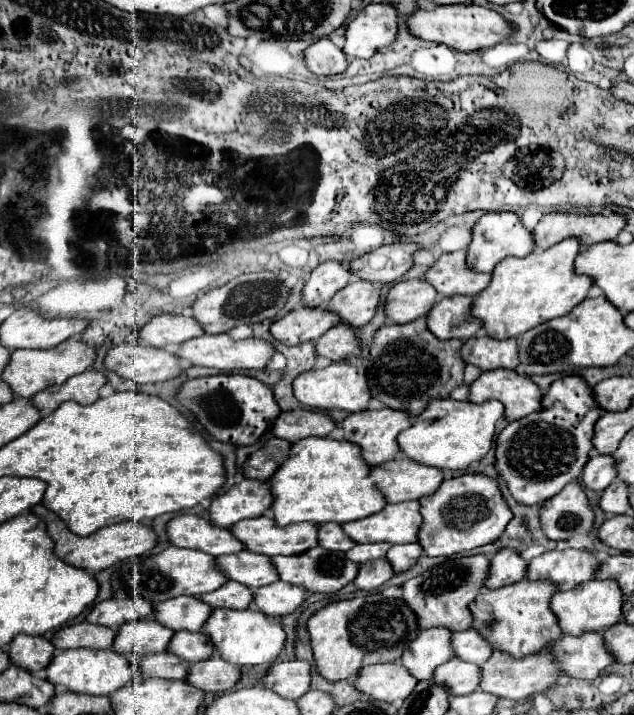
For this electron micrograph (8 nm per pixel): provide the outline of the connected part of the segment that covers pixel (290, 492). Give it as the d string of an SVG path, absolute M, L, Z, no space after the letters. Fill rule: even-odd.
M309 436L305 440L299 440L291 446L289 460L281 464L281 468L269 478L271 488L273 488L273 516L277 526L287 526L295 522L353 522L365 516L371 516L375 512L381 512L385 508L385 494L375 486L375 482L369 478L371 466L365 462L361 448L357 444L347 442L347 440L331 440L331 438L319 438L319 436Z

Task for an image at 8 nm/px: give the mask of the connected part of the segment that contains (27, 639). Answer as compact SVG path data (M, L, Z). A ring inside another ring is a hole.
M17 634L9 644L9 656L11 656L11 662L19 664L31 674L39 674L53 660L55 648L45 636Z

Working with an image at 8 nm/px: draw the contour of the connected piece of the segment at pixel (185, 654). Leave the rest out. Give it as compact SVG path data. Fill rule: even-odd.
M175 632L173 642L169 642L169 652L177 654L187 662L199 662L213 656L215 648L207 634L203 632Z

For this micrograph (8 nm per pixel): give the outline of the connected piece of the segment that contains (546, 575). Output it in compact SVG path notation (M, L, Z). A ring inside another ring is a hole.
M549 550L529 562L529 580L553 580L559 590L571 590L581 582L593 580L601 562L589 550Z

